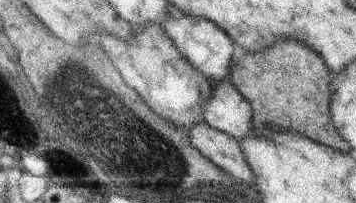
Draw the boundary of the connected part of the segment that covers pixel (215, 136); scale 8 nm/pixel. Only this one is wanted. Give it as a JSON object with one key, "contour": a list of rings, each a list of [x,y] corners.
{"contour":[[[199,121],[186,129],[190,143],[214,165],[223,169],[235,180],[255,187],[255,177],[246,163],[240,142],[223,131],[212,129],[206,122]]]}

